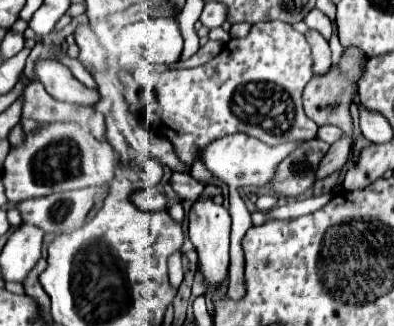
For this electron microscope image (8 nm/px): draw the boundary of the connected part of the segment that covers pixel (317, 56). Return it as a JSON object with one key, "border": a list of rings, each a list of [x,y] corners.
{"border":[[[313,29],[307,33],[307,41],[309,41],[311,49],[313,49],[313,75],[329,73],[329,69],[331,69],[329,43],[325,43],[325,39]]]}

